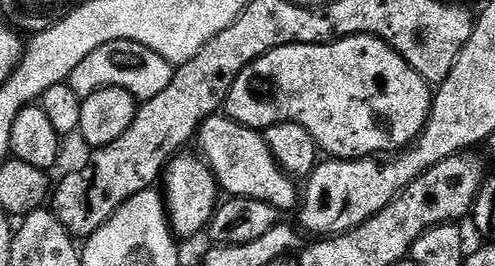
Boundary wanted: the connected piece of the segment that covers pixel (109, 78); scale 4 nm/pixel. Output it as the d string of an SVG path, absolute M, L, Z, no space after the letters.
M112 41L84 57L84 61L70 74L68 82L82 100L100 89L115 87L132 93L139 101L145 101L168 89L168 81L172 81L175 70L175 64L160 57L160 53L152 53L152 49L144 45L134 41Z

